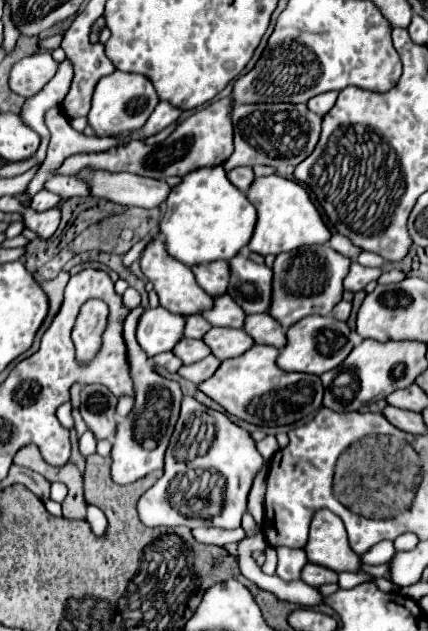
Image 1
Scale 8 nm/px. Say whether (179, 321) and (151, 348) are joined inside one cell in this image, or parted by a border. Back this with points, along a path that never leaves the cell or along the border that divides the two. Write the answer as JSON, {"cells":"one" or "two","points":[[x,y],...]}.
{"cells":"one","points":[[155,332]]}

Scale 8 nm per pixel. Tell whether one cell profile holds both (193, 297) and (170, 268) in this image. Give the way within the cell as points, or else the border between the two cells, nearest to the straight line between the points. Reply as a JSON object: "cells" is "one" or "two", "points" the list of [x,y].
{"cells":"one","points":[[176,287]]}

